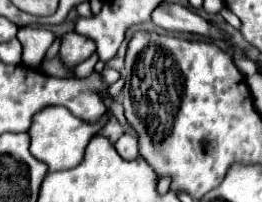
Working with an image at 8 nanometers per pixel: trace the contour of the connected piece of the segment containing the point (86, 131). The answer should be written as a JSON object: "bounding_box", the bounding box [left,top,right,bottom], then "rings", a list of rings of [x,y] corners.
{"bounding_box":[29,107,111,171],"rings":[[[45,107],[41,113],[33,117],[33,125],[29,129],[31,137],[31,153],[39,161],[45,161],[49,165],[49,171],[59,171],[59,169],[71,169],[83,161],[85,147],[93,135],[97,135],[105,123],[109,121],[111,111],[105,111],[105,115],[97,123],[87,123],[79,117],[75,117],[69,109],[65,107]]]}

